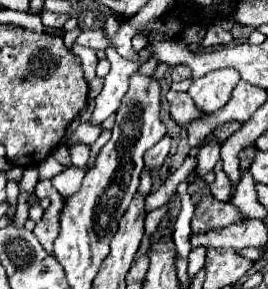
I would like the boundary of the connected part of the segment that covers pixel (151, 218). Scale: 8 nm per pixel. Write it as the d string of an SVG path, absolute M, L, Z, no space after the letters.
M171 199L169 203L165 203L163 207L159 207L159 209L151 211L151 213L147 213L147 217L145 217L145 233L147 233L147 235L151 235L151 233L159 227L161 219L165 217L165 211L169 213L169 209L171 209L171 203L173 203L173 199Z

